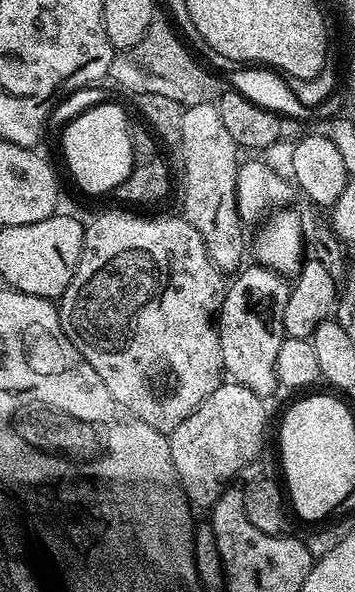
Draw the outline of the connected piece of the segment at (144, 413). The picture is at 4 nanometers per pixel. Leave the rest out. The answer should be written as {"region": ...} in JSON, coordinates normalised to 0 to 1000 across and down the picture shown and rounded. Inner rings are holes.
{"region":[[[324,351],[335,353],[242,375],[228,438],[206,471],[194,471],[194,485],[177,493],[172,527],[262,627],[296,640],[296,654],[318,660],[355,691],[479,735],[544,701],[544,694],[555,694],[566,681],[577,681],[577,674],[589,674],[589,667],[600,667],[600,660],[611,660],[617,650],[631,649],[611,537],[642,476],[628,456],[606,449],[555,383],[544,383],[524,367],[389,367],[380,360],[355,360],[346,355],[355,351]],[[504,603],[527,603],[527,623],[496,627],[482,664],[456,664],[437,652],[437,628],[456,617],[499,615]]]}

